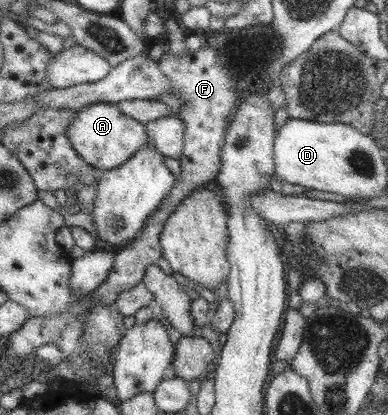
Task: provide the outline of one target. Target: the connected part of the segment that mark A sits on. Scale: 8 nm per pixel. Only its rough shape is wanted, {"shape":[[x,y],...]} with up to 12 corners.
{"shape":[[117,104],[74,113],[65,134],[103,172],[150,144]]}

